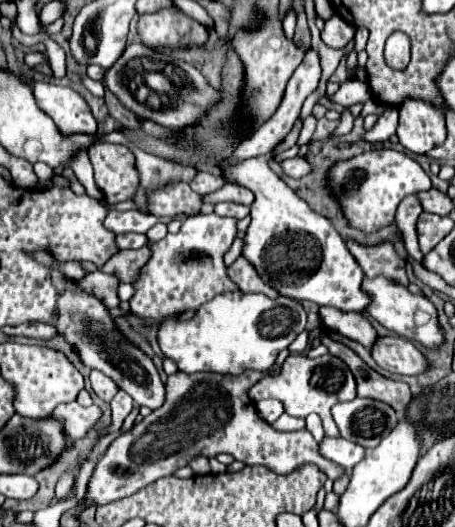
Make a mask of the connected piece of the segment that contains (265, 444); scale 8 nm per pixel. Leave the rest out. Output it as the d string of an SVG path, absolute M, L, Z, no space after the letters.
M272 369L248 371L238 377L222 373L188 375L182 371L170 375L166 381L164 405L144 417L128 433L114 439L100 457L88 483L88 497L94 499L94 505L124 499L150 481L172 475L196 455L214 457L218 453L230 453L246 465L264 465L280 475L292 473L308 463L316 465L332 481L346 475L340 465L322 457L320 445L310 431L278 431L260 419L254 401L248 397L248 389L270 373Z

